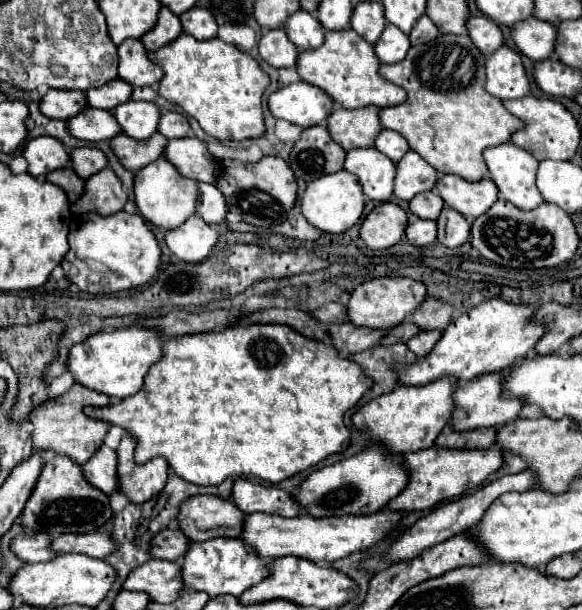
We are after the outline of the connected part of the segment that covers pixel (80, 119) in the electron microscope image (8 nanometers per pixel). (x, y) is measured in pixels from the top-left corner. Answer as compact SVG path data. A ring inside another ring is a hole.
M85 108L81 114L75 114L67 120L67 130L73 138L99 142L107 140L107 136L117 136L121 130L117 128L117 120L113 120L113 112Z

